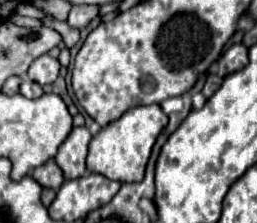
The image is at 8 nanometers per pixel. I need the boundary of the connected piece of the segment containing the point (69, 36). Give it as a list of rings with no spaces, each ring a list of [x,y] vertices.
[[[46,17],[46,19],[42,19],[42,21],[44,21],[44,25],[52,25],[56,31],[60,31],[60,35],[62,35],[62,39],[64,39],[64,45],[66,45],[68,49],[72,49],[72,47],[80,41],[80,33],[78,33],[76,29],[68,27],[66,21],[62,21],[62,25],[60,25],[58,21],[54,21],[52,17]]]

